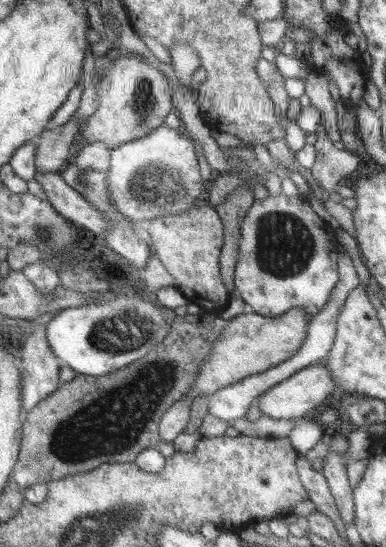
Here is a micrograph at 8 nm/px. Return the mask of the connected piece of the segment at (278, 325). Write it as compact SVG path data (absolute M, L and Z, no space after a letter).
M292 309L290 313L284 313L284 317L260 317L254 313L232 317L224 333L220 333L216 339L216 345L212 345L212 353L202 363L190 395L184 395L180 401L192 405L194 397L208 397L228 385L244 381L246 377L264 373L284 361L290 361L290 357L294 357L294 353L302 347L310 319L312 317L308 317L308 313L302 309Z

